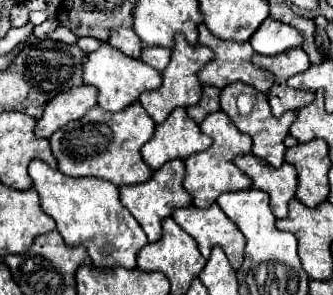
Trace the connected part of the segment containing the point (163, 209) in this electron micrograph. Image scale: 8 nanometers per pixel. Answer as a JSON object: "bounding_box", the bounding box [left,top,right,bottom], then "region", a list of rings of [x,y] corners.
{"bounding_box":[119,159,193,243],"region":[[[173,159],[173,161],[165,163],[161,169],[157,169],[149,181],[139,183],[139,185],[123,185],[123,187],[119,187],[121,203],[139,221],[139,225],[143,227],[149,243],[155,243],[155,241],[161,239],[161,223],[163,223],[163,219],[171,217],[175,209],[187,207],[187,205],[193,203],[191,195],[183,187],[183,179],[185,179],[185,163],[181,159]]]}

